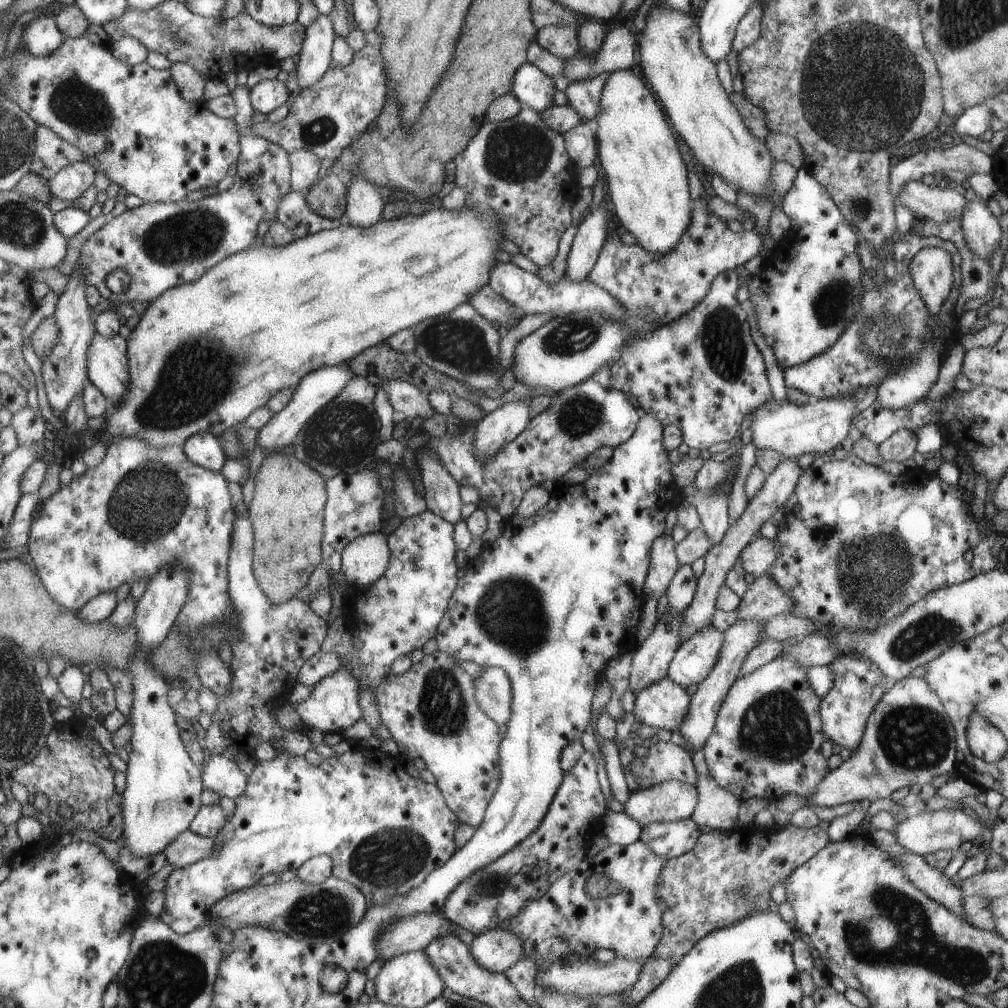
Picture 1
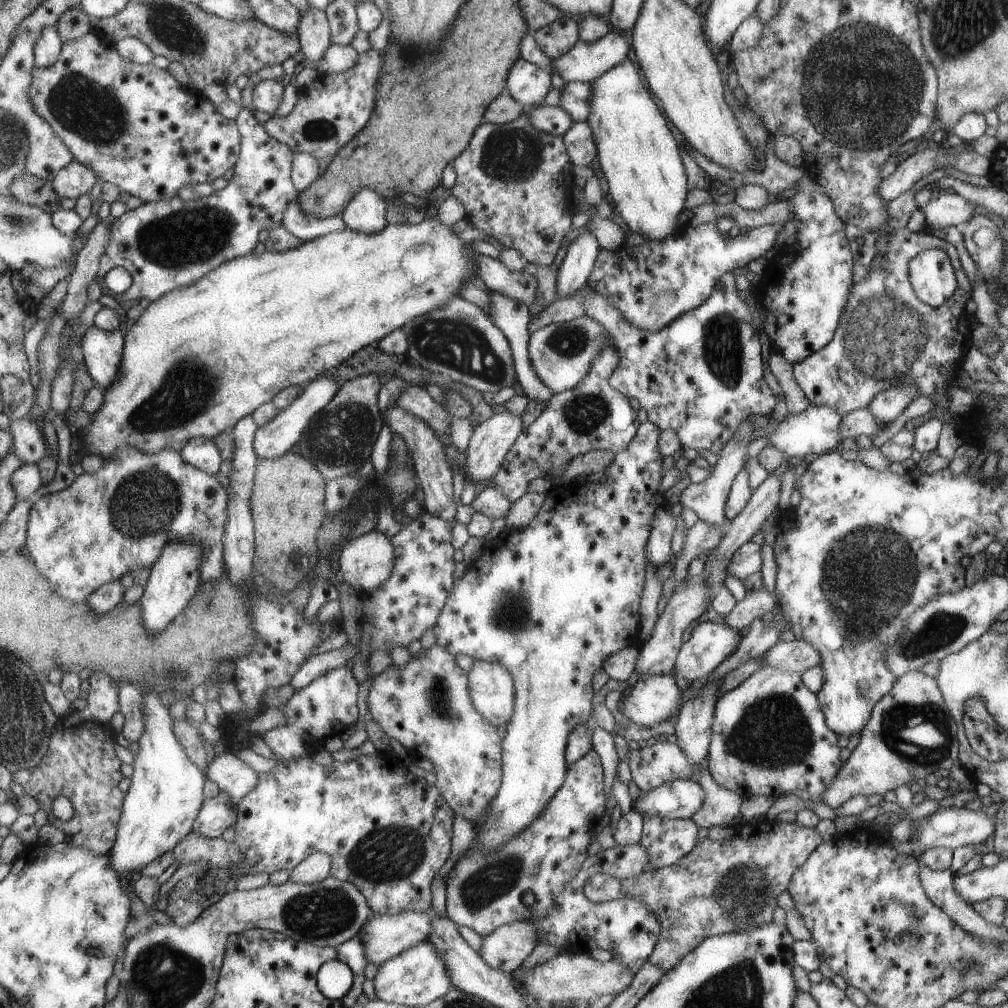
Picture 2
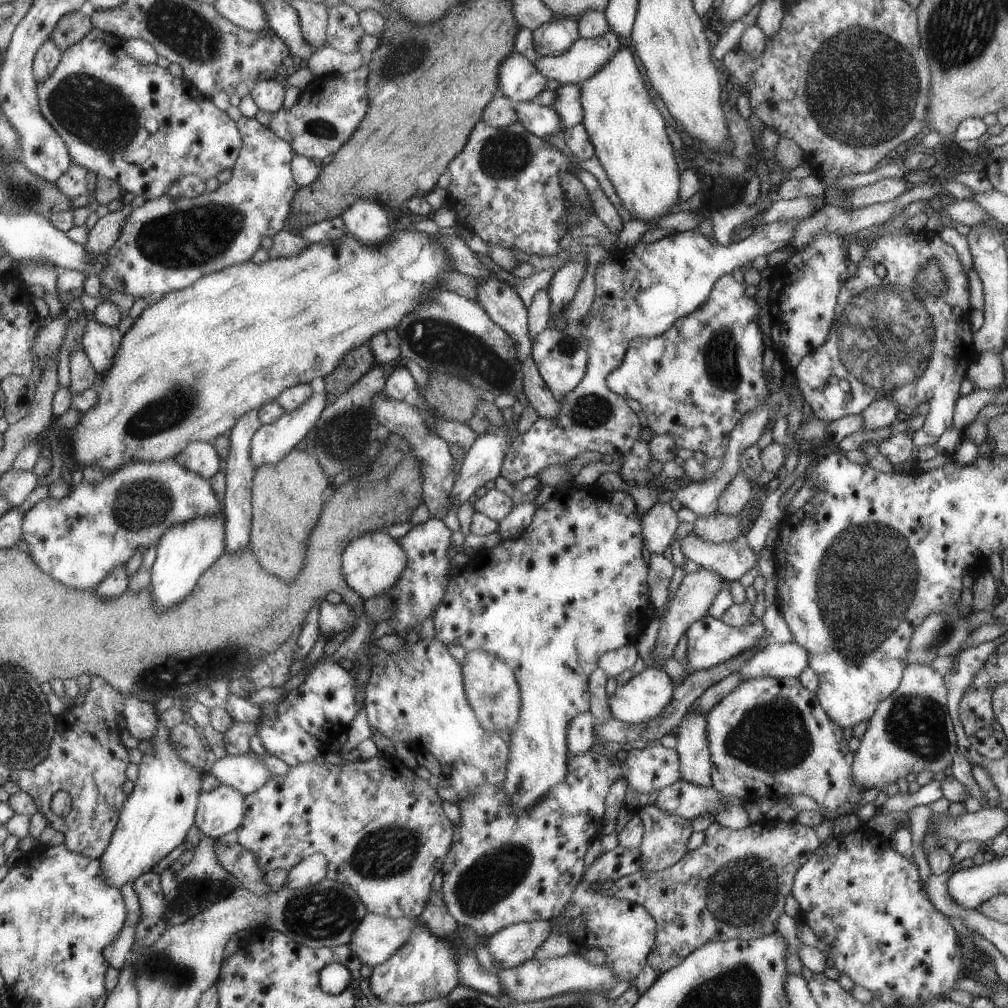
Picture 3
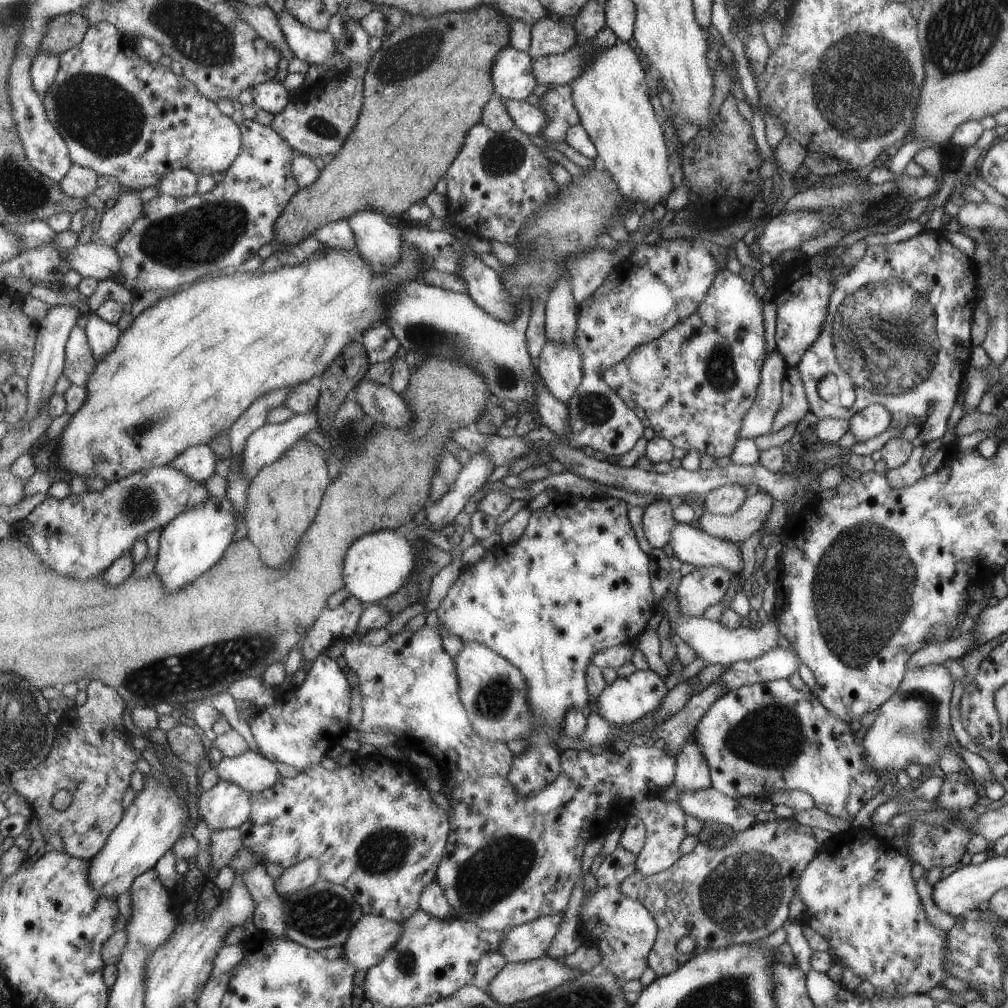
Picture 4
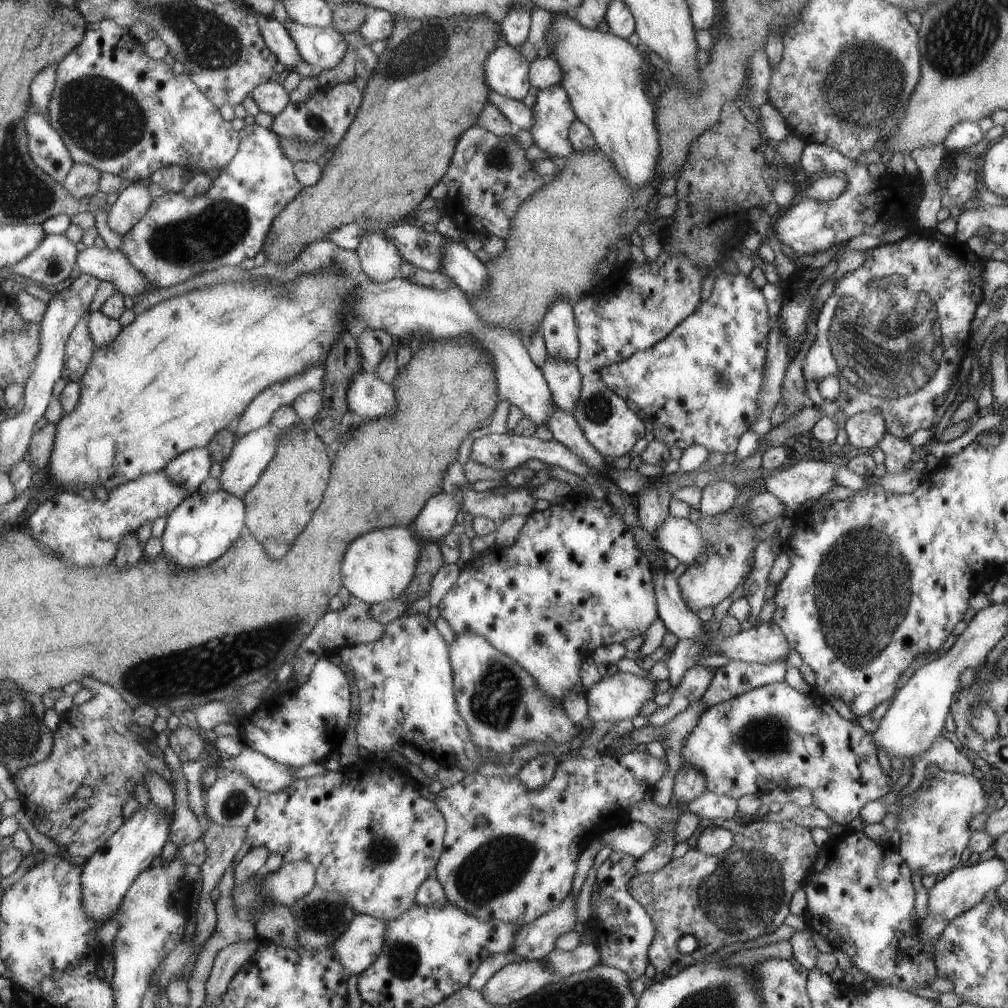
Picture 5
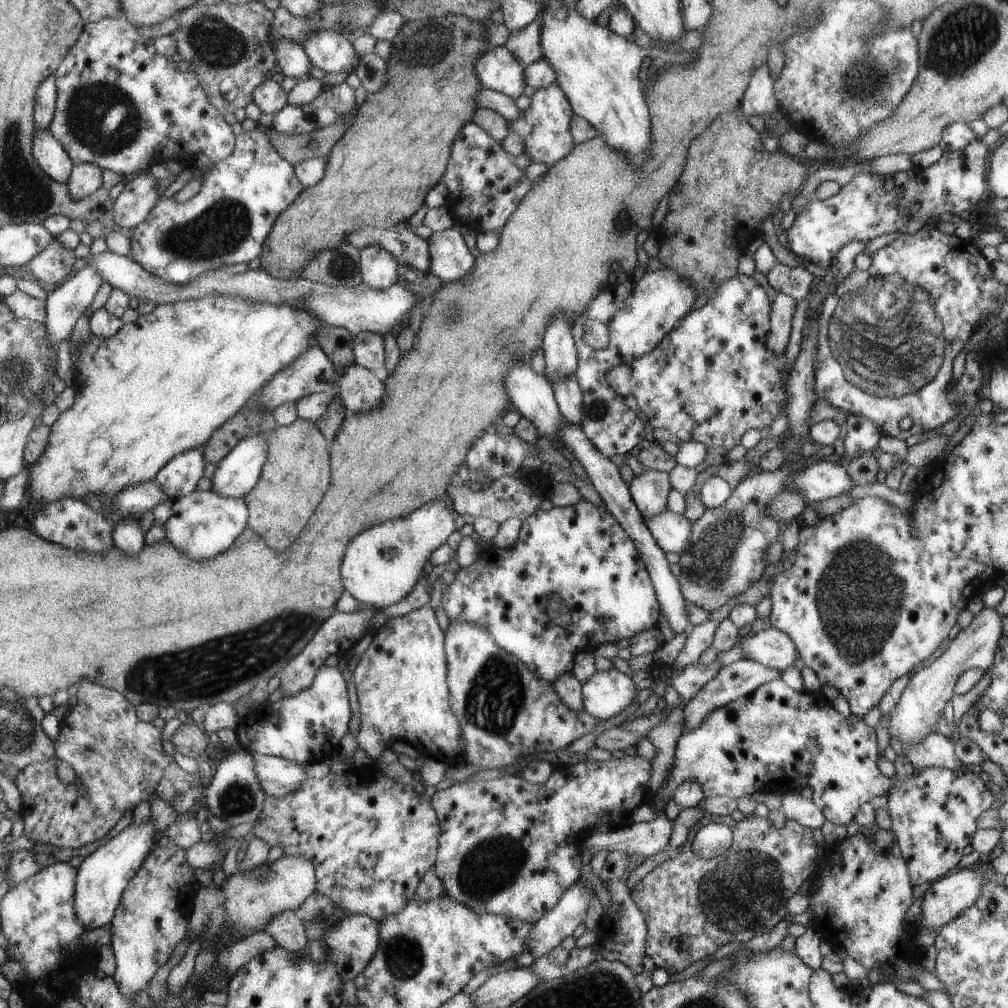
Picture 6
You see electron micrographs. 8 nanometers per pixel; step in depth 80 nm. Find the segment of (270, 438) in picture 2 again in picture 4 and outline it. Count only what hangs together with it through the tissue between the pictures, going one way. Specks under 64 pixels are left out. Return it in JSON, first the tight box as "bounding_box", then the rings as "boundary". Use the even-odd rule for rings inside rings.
{"bounding_box":[242,408,317,480],"boundary":[[[314,408],[304,415],[293,415],[286,423],[269,423],[257,429],[247,439],[242,452],[242,471],[253,480],[268,464],[286,454],[304,434],[317,424]]]}

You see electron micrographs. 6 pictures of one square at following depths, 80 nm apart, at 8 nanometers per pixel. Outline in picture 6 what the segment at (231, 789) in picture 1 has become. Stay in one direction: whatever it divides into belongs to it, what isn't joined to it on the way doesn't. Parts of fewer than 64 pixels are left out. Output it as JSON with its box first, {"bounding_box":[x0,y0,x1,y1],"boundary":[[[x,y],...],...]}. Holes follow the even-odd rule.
{"bounding_box":[253,753,309,797],"boundary":[[[254,753],[253,756],[257,776],[269,797],[286,797],[298,791],[309,777],[303,771],[305,764],[261,753]]]}

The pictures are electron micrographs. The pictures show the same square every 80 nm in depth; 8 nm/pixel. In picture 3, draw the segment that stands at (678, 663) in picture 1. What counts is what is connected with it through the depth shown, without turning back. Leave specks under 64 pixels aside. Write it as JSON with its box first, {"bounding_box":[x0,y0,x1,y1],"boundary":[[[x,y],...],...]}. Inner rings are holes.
{"bounding_box":[683,614,769,671],"boundary":[[[706,614],[686,628],[685,638],[687,648],[685,656],[687,664],[686,666],[683,665],[683,668],[685,670],[698,671],[728,661],[738,654],[740,655],[742,652],[751,649],[756,644],[756,641],[765,634],[769,634],[769,632],[765,630],[760,619],[757,619],[752,624],[745,622],[741,626],[730,627],[722,620],[714,619]]]}

